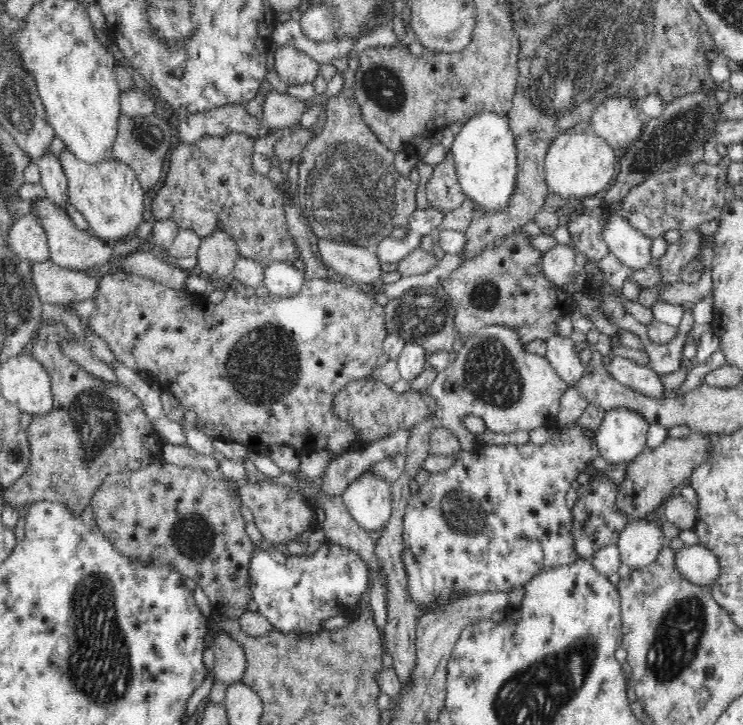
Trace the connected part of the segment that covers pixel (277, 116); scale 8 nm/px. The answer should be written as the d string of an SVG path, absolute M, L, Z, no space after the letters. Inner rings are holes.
M277 91L266 94L262 104L266 128L289 131L297 127L302 114L312 105L309 101Z

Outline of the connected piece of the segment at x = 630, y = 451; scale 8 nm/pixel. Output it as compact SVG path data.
M618 408L606 411L604 420L595 430L597 454L610 464L631 461L647 448L650 424L642 415Z

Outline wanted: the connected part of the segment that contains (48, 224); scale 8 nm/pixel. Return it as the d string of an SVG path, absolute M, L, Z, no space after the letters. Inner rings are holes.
M48 198L26 205L27 211L33 208L34 212L42 217L43 227L47 231L50 259L58 266L73 271L83 271L86 268L100 268L100 266L104 266L104 264L108 264L112 260L114 254L112 244L93 236L89 231L79 230L67 213L52 204Z

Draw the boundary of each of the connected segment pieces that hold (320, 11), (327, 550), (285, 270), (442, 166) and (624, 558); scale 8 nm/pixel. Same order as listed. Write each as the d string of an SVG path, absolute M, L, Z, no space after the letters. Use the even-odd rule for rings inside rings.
M325 4L311 6L304 15L297 16L301 32L314 42L336 37L334 15Z
M326 541L316 554L308 558L300 555L286 555L278 548L254 548L249 562L249 590L251 600L256 602L257 613L268 620L269 624L285 635L296 634L299 638L311 639L311 635L322 632L322 622L330 620L338 614L344 614L346 606L355 606L361 594L368 588L368 574L366 563L349 548Z
M274 261L263 268L263 282L270 294L293 297L304 286L305 274L291 263Z
M450 147L440 164L433 166L431 177L426 184L427 202L437 211L450 212L462 205L465 195L458 182L453 155Z
M644 519L629 521L616 545L621 562L633 571L656 560L665 544L662 528Z

